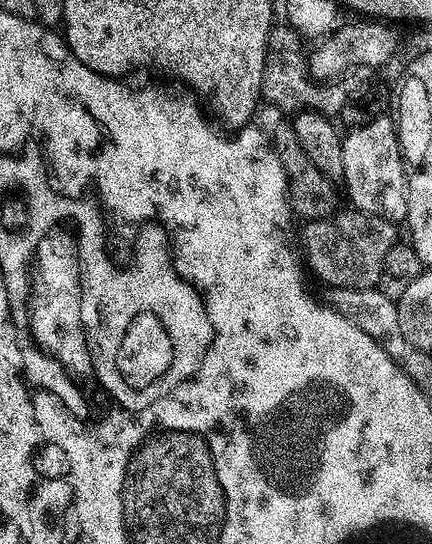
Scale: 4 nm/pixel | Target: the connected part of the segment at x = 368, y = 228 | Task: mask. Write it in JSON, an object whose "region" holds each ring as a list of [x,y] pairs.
{"region":[[[339,210],[327,220],[309,220],[302,225],[303,233],[299,236],[299,244],[303,247],[302,259],[305,264],[307,259],[306,267],[309,272],[311,267],[312,274],[320,276],[325,282],[324,285],[332,288],[375,288],[383,273],[385,254],[389,254],[389,250],[397,242],[396,225],[392,221],[368,212],[346,211]]]}

